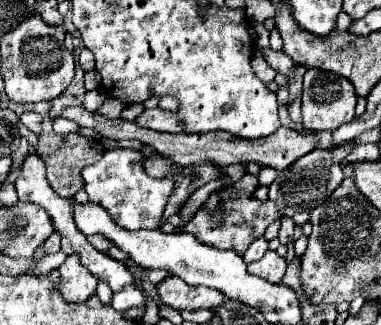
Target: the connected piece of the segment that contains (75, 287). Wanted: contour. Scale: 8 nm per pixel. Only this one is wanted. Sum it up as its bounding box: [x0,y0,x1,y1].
[56,255,96,303]

